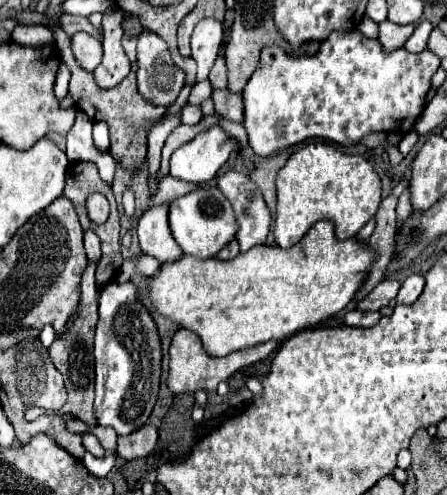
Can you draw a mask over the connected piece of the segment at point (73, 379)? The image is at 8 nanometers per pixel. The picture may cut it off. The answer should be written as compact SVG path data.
M88 264L84 276L82 276L82 296L80 296L80 306L76 314L72 316L72 322L68 322L68 334L66 338L54 340L54 344L48 348L52 364L58 368L58 372L64 378L66 390L68 390L68 400L66 404L58 410L58 414L70 414L82 422L86 422L90 428L96 426L92 402L94 402L94 382L92 382L92 370L94 370L94 354L92 354L92 342L94 342L94 332L96 332L96 322L98 322L98 290L96 290L96 280L94 280L94 266Z

